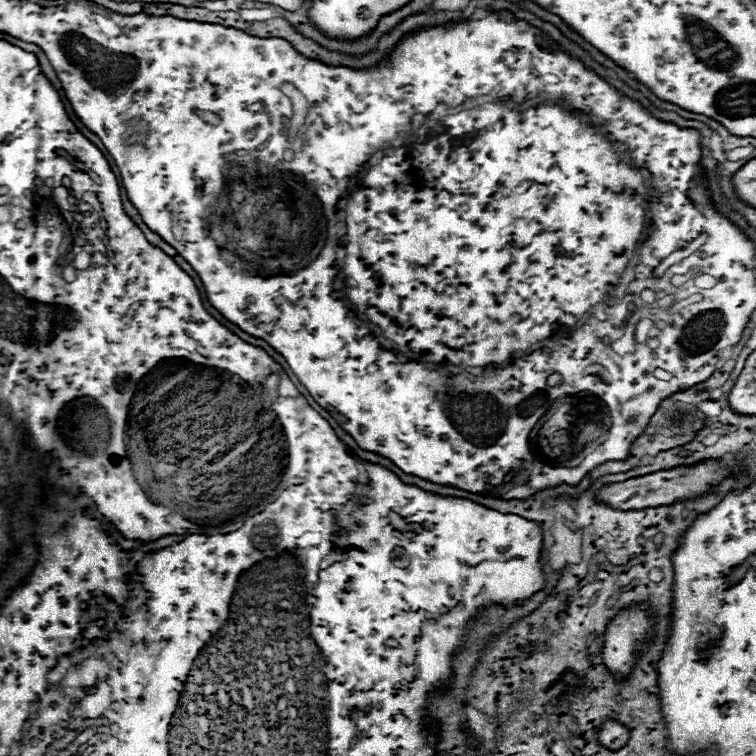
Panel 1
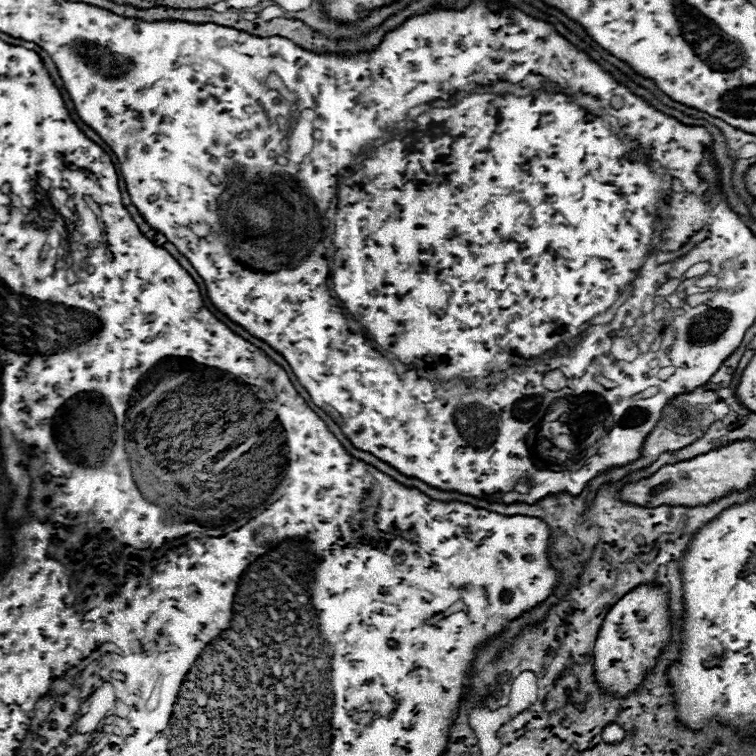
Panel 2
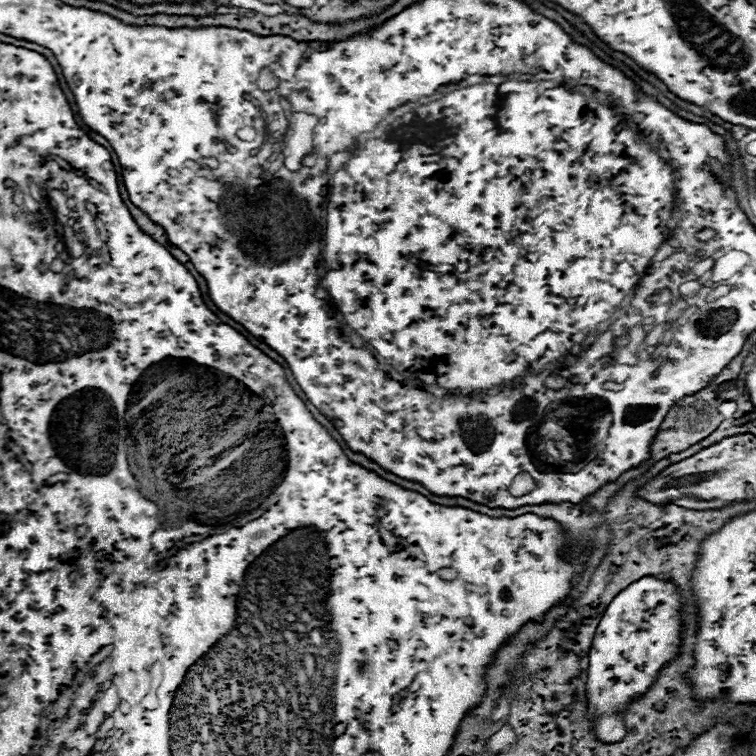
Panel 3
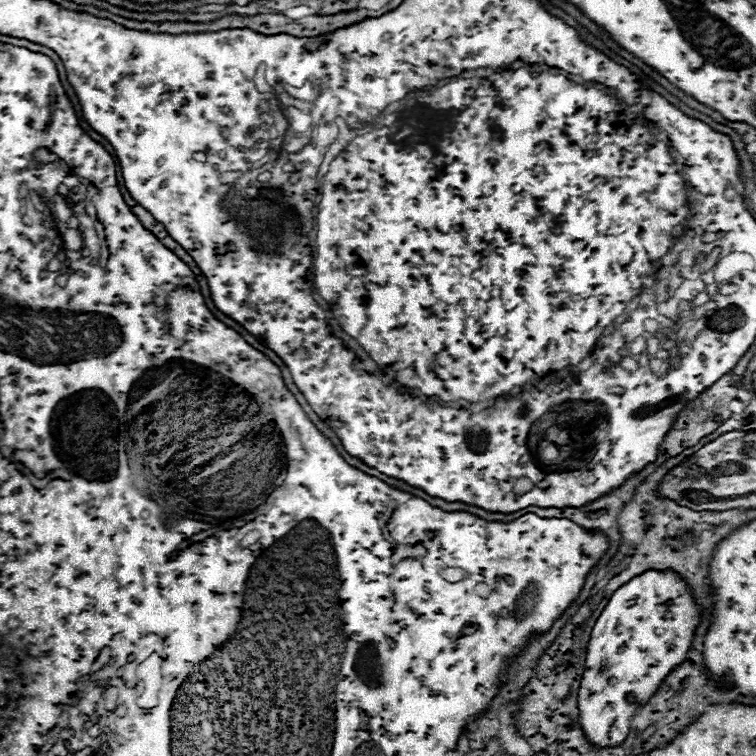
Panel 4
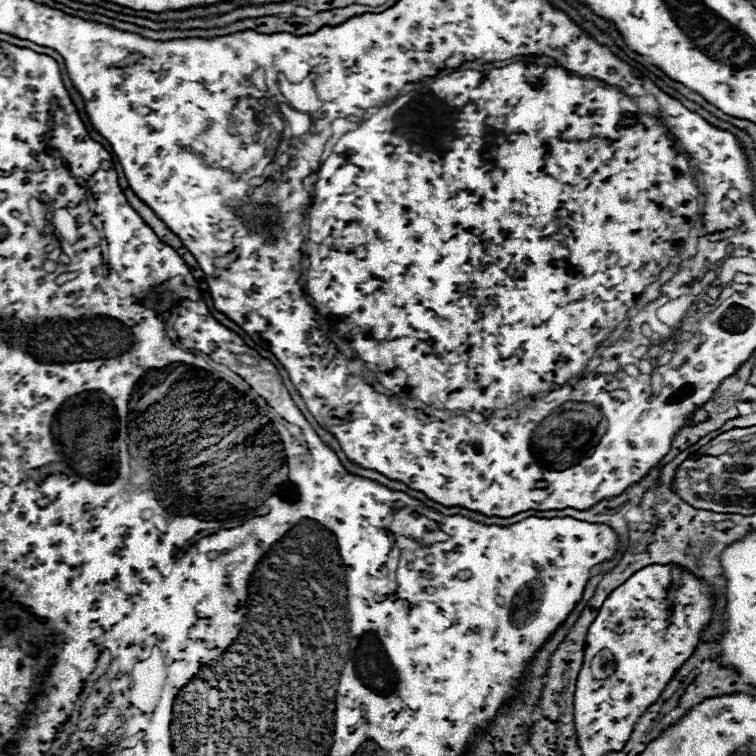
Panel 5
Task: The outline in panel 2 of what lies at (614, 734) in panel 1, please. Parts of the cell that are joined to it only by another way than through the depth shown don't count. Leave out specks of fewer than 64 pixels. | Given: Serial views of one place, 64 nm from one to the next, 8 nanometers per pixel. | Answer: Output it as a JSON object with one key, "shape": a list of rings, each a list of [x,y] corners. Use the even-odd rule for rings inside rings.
{"shape":[[[612,722],[604,726],[601,736],[605,743],[616,744],[624,739],[626,732],[624,732],[622,726],[619,726],[616,722]]]}

